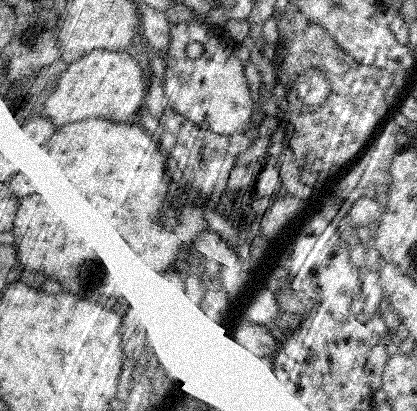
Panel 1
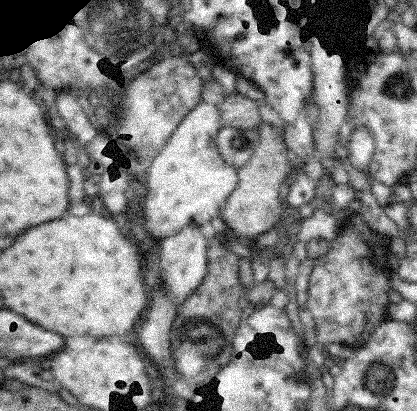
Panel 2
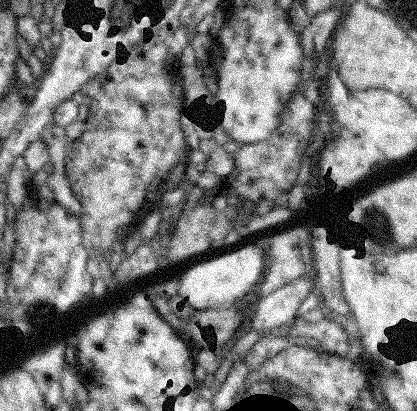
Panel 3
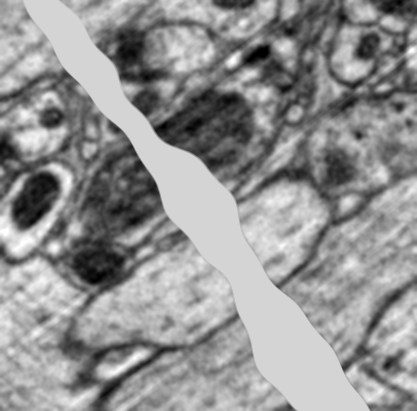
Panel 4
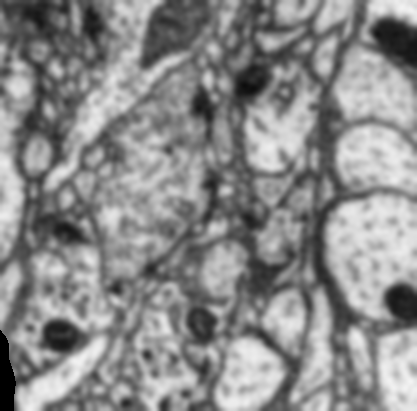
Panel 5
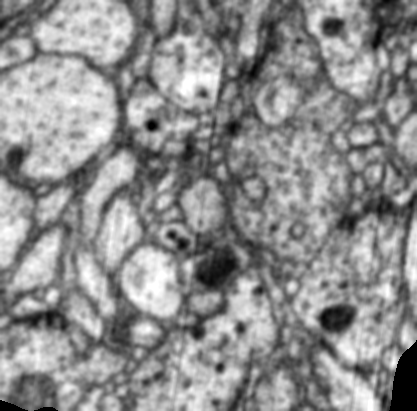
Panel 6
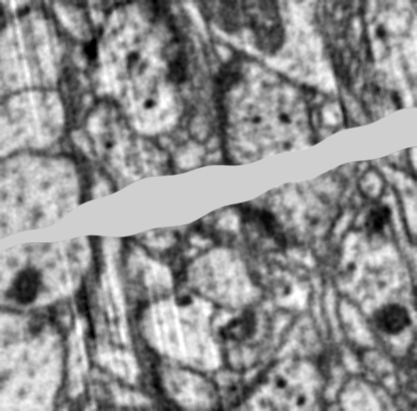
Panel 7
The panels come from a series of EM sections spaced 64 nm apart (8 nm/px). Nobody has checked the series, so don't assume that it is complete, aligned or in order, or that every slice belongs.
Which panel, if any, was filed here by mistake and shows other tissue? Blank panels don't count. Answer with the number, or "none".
4

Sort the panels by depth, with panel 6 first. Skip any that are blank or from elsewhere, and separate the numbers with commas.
6, 1, 5, 3, 7, 2

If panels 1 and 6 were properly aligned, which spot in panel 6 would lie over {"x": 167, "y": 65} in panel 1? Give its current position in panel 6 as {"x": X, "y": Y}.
{"x": 155, "y": 31}

